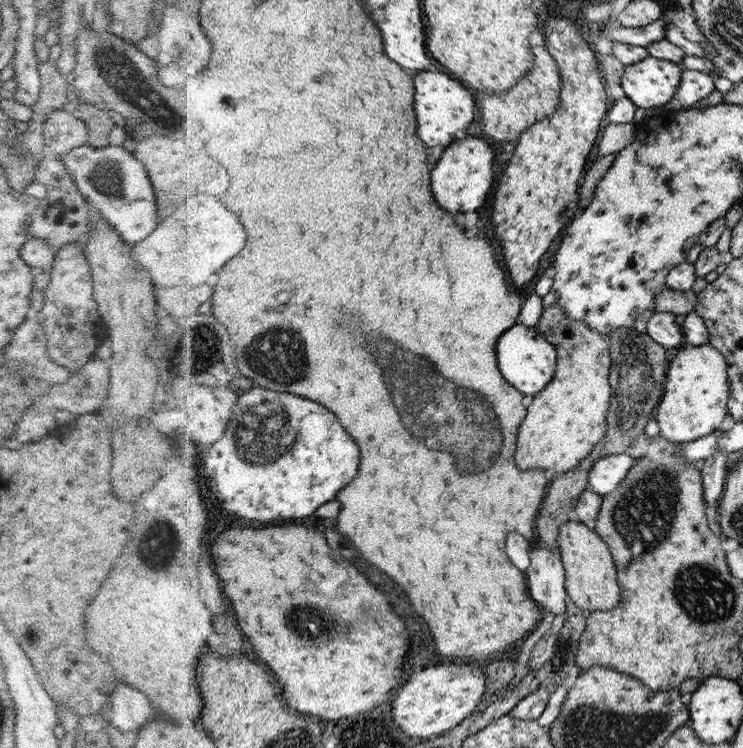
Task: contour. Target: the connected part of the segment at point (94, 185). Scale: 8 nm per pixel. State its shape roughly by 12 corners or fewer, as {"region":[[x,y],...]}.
{"region":[[123,143],[64,159],[130,248],[156,228],[150,178]]}

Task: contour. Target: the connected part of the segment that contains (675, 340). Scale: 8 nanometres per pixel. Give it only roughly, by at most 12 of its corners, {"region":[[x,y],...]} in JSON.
{"region":[[654,312],[647,333],[674,351],[685,345],[672,312]]}

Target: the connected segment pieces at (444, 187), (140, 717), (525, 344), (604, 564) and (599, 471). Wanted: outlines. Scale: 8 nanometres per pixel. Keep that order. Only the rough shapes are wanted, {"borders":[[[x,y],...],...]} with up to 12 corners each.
{"borders":[[[447,146],[434,166],[436,202],[477,211],[494,184],[492,146]],[[117,681],[111,724],[134,732],[156,714],[141,690]],[[522,324],[498,340],[498,363],[526,395],[547,389],[557,347]],[[566,521],[557,546],[568,601],[618,607],[616,562],[593,525]],[[633,454],[599,458],[587,489],[614,492],[635,465]]]}

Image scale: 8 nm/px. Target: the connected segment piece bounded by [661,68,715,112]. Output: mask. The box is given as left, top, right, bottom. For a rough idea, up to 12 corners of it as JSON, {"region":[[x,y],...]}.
{"region":[[699,70],[681,72],[681,81],[662,112],[698,106],[714,80]]}

